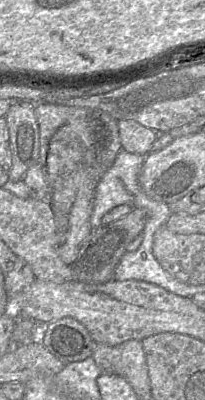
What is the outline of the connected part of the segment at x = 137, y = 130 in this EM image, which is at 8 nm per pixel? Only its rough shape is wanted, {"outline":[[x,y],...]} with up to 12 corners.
{"outline":[[134,120],[118,121],[122,149],[145,155],[157,132]]}

